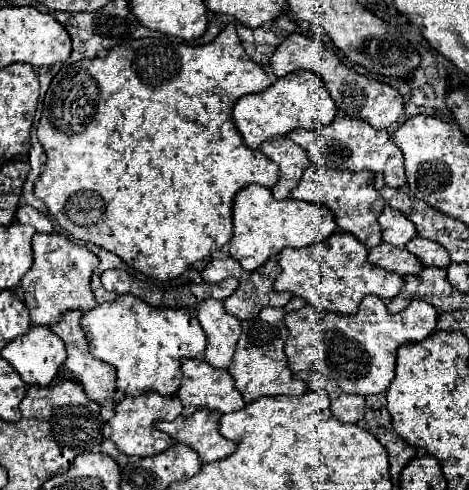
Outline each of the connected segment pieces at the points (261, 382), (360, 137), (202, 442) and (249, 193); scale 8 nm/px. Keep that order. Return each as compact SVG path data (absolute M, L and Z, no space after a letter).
M264 307L264 311L260 311L256 319L242 321L242 333L236 343L236 353L228 367L228 373L232 375L236 389L242 393L246 403L252 403L264 395L302 395L308 389L304 381L294 379L292 371L286 365L284 343L288 331L284 325L284 315L284 309Z
M342 117L334 119L328 127L322 131L308 131L308 129L294 129L288 133L288 137L298 143L302 149L306 149L312 163L318 163L322 167L342 169L342 171L374 171L382 173L388 187L400 189L406 185L404 175L404 159L402 151L392 143L390 133L372 127L368 121Z
M196 411L190 417L176 417L174 421L156 421L160 431L168 433L174 441L190 445L202 459L202 463L218 461L236 451L236 445L224 439L218 431L220 413L216 411Z
M248 185L240 189L232 205L232 239L230 255L240 261L246 271L254 271L268 259L276 257L284 247L306 247L328 239L336 231L334 215L322 203L308 203L298 199L276 201L268 187Z

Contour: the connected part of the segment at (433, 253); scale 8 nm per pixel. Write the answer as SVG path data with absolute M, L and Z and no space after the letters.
M416 235L416 237L406 245L406 249L408 249L412 255L416 255L418 259L422 259L424 265L434 265L434 267L448 267L448 265L450 265L450 255L448 255L448 251L446 251L442 245L438 245L436 241L428 241L428 239Z

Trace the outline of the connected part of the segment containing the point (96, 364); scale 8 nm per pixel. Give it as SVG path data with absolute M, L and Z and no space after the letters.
M68 311L62 315L62 319L52 325L50 329L64 341L66 345L66 361L62 363L60 367L60 377L64 379L70 379L70 381L78 381L82 383L88 399L96 401L100 407L114 407L116 401L114 401L114 391L116 391L116 375L114 375L114 367L110 367L108 363L96 359L90 355L88 351L88 341L84 337L84 331L80 327L80 317L82 317L82 311Z

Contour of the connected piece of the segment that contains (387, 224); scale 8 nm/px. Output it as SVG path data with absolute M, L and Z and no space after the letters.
M388 205L384 207L382 215L378 217L378 223L382 227L382 239L396 247L404 247L416 235L414 225L402 213L394 211Z

